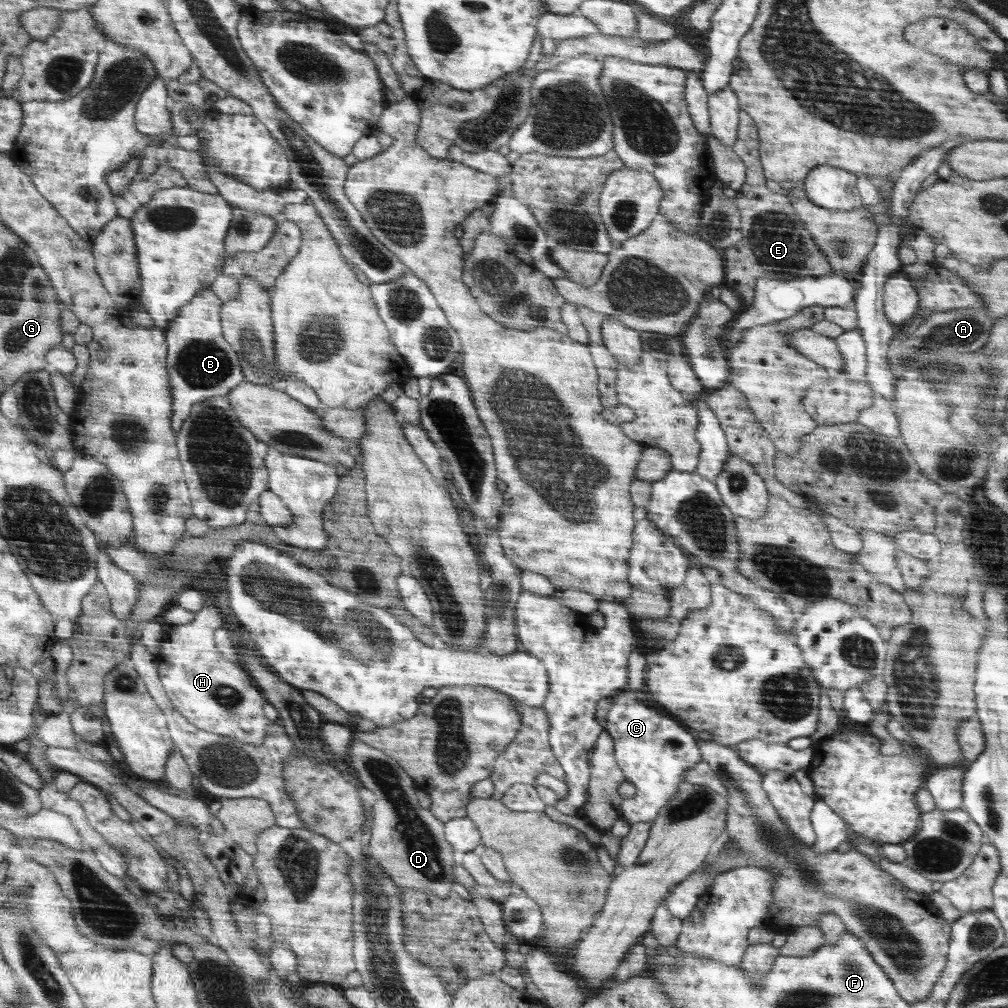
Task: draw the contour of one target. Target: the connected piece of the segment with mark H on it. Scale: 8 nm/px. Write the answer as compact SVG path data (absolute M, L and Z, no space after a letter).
M210 594L210 600L196 613L196 618L192 622L165 629L166 634L163 636L161 651L155 662L158 676L161 676L163 687L170 696L174 708L181 712L190 724L219 736L230 736L238 742L262 745L266 738L266 730L272 722L268 722L268 718L264 716L264 710L262 710L264 698L260 690L252 684L248 673L240 664L228 662L214 646L214 630L220 628L224 622L224 615L216 604L216 596Z

